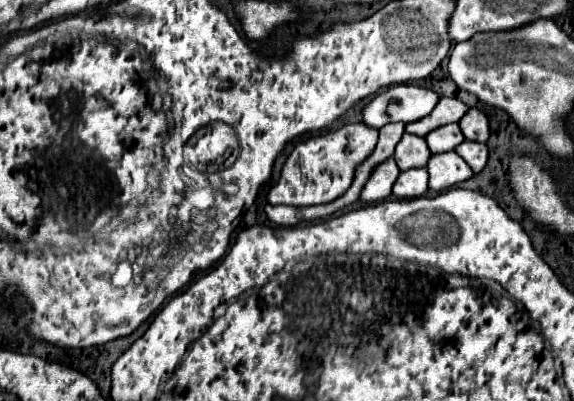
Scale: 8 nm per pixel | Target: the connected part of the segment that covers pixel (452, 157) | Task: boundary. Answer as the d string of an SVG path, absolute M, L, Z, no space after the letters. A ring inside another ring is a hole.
M442 152L442 154L434 154L426 166L428 174L430 174L430 190L432 192L442 192L448 190L454 184L460 184L468 178L472 178L472 168L454 152Z

